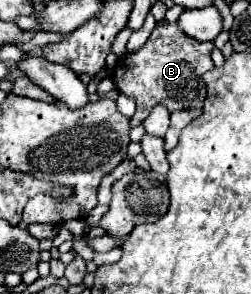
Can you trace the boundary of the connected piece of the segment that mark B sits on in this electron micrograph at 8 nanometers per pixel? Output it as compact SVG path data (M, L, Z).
M160 24L152 30L148 42L140 50L120 56L112 70L112 80L118 92L136 100L136 114L130 120L132 126L140 126L156 104L166 106L170 112L202 108L206 98L206 84L202 76L214 68L210 58L212 48L214 42L198 42L186 36L178 24Z

